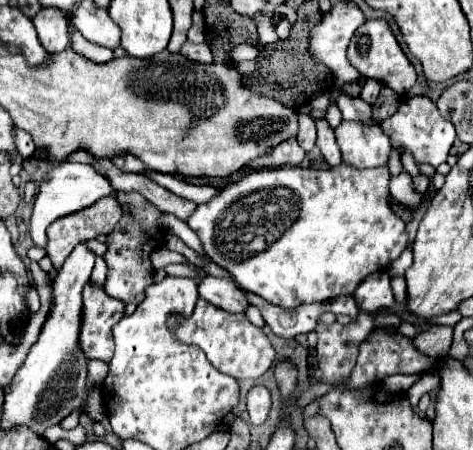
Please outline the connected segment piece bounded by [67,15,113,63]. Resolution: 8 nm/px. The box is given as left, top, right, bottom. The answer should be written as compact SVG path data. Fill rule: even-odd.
M71 15L67 17L67 25L69 25L69 37L71 37L71 45L69 45L69 47L71 47L77 55L87 57L87 59L93 61L93 63L107 63L107 61L113 57L113 53L111 53L107 47L99 47L99 45L95 45L95 43L83 39L83 35L79 35L79 31L77 31L77 29L73 27L73 23L71 23Z

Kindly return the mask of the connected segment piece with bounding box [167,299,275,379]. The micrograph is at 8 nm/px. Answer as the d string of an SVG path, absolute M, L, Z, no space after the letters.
M203 299L197 301L197 305L189 317L187 315L169 315L167 327L177 341L203 349L207 359L221 373L231 375L235 379L257 379L275 361L275 349L271 347L269 337L263 333L263 329L255 327L245 317L245 313L223 311L223 309L219 309L213 303L207 303Z

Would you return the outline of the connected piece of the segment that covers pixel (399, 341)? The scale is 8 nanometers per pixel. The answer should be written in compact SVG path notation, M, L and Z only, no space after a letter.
M375 327L369 337L363 341L361 351L359 351L359 359L357 365L351 373L349 379L349 387L363 387L365 383L381 383L385 377L395 375L395 373L403 373L403 375L421 375L421 373L433 373L439 369L441 359L433 359L425 353L421 353L413 339L395 333L393 329L385 329L385 327Z

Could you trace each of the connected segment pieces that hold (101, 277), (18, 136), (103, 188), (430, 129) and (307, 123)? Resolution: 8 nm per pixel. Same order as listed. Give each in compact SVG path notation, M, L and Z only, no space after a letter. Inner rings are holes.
M97 257L95 269L93 269L93 275L91 275L91 281L97 283L97 285L103 285L105 283L105 277L107 277L107 263L105 263L103 257Z
M13 130L12 135L21 156L23 158L32 157L36 150L32 137L23 130Z
M61 163L61 165L57 165L41 181L39 195L35 199L35 209L33 209L31 225L29 225L29 231L31 231L31 237L33 237L35 245L39 245L41 249L45 249L45 243L43 243L45 229L53 221L57 221L59 217L77 213L77 211L89 207L91 203L95 203L97 199L107 197L107 195L113 195L115 197L117 191L111 187L111 183L103 175L95 173L95 169L91 169L91 165L83 165L83 163Z
M415 95L415 97L403 97L399 101L399 107L397 111L379 121L383 133L391 139L393 145L399 145L403 153L411 153L413 159L415 159L415 165L421 165L421 163L429 163L433 167L439 167L441 163L447 161L447 155L449 155L449 149L455 141L455 127L451 121L443 119L439 115L439 109L435 105L435 101L431 101L429 97L423 97L423 95Z
M299 115L299 135L297 135L297 143L303 147L303 151L311 151L315 147L317 141L317 129L315 129L315 121L309 115Z

